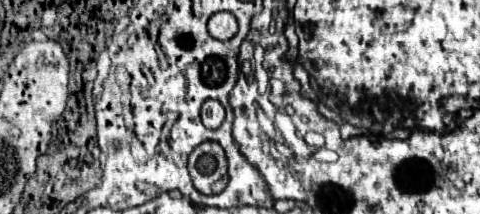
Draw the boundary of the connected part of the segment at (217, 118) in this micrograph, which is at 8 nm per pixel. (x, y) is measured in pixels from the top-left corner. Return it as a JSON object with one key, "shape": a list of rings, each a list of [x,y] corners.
{"shape":[[[207,99],[201,105],[201,121],[203,121],[205,127],[217,129],[223,123],[223,117],[225,117],[225,109],[223,109],[223,105],[219,101]]]}

